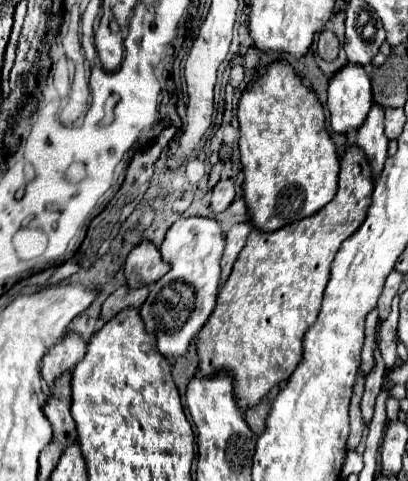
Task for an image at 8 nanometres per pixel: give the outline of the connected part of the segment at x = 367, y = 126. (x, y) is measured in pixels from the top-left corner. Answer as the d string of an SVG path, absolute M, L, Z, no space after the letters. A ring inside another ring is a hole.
M373 102L363 126L357 130L357 146L365 152L375 178L383 170L387 158L387 142L389 140L383 132L383 106Z

